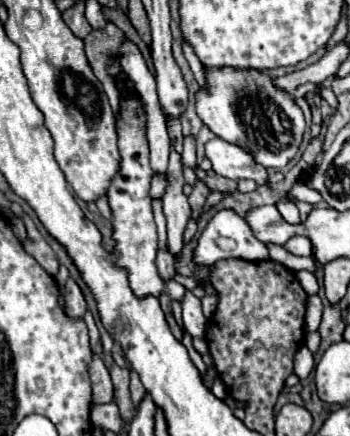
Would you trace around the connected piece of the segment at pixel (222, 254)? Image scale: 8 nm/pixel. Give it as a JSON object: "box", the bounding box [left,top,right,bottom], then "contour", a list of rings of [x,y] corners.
{"box":[194,208,268,286],"contour":[[[224,208],[224,210],[218,210],[210,222],[206,224],[206,228],[202,230],[200,238],[198,238],[198,244],[194,248],[194,264],[196,264],[196,282],[200,286],[206,286],[206,282],[210,280],[208,278],[198,278],[198,268],[206,266],[208,268],[208,274],[212,274],[214,270],[214,264],[220,262],[220,260],[228,260],[228,258],[244,258],[244,260],[266,260],[268,258],[268,248],[254,238],[252,230],[248,228],[248,224],[244,222],[242,216],[238,216],[236,212],[232,212],[232,208]]]}

